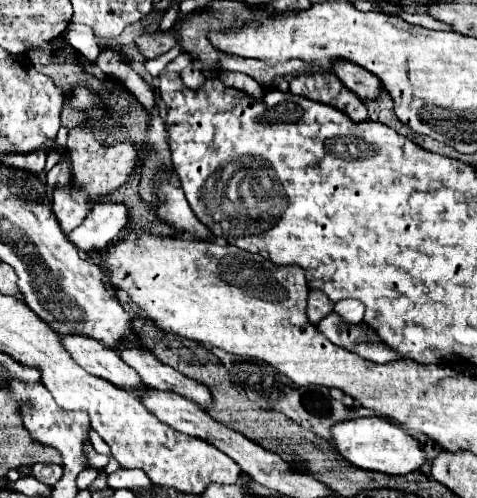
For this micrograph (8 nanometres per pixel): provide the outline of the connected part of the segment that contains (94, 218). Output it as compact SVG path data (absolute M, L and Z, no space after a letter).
M98 203L92 209L92 213L84 219L84 223L70 233L70 243L74 243L84 253L92 253L106 247L120 233L126 233L126 229L130 229L130 217L128 217L128 207L124 203Z

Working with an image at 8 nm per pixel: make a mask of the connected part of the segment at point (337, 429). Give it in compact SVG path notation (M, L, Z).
M358 417L332 425L332 447L354 467L368 471L382 471L392 475L404 475L420 469L424 455L418 441L408 435L402 427L394 425L384 417Z

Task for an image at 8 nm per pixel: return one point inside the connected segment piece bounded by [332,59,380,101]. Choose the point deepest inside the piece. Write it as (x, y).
(366, 85)

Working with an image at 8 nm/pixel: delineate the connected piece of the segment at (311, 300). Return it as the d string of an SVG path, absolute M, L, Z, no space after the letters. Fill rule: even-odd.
M310 291L310 297L308 297L308 319L310 319L310 323L316 325L320 319L324 319L332 311L334 311L334 303L330 303L330 299L322 291Z

